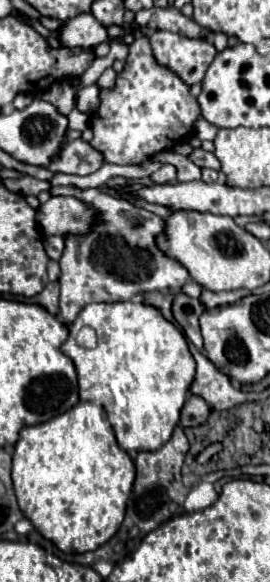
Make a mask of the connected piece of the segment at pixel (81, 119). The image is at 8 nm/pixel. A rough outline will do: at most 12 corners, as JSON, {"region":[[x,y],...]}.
{"region":[[75,110],[69,114],[69,128],[83,132],[91,116]]}

